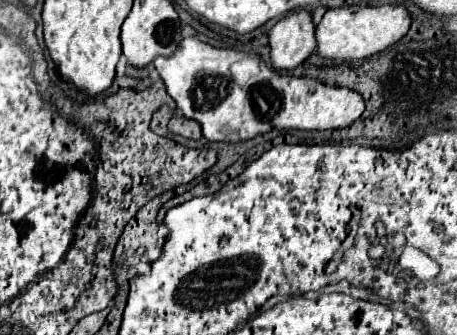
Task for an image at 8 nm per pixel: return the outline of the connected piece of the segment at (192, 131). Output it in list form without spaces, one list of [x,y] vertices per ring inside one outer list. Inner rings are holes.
[[[174,110],[174,114],[172,114],[172,118],[170,118],[170,122],[168,122],[168,130],[170,130],[172,134],[180,134],[180,136],[192,138],[192,140],[202,138],[202,130],[200,130],[198,122],[184,118],[178,110]]]

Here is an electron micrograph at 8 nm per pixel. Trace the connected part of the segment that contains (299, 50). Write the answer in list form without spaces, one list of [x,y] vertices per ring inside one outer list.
[[[298,10],[284,16],[270,30],[272,66],[278,70],[292,70],[302,64],[316,50],[312,12]]]

